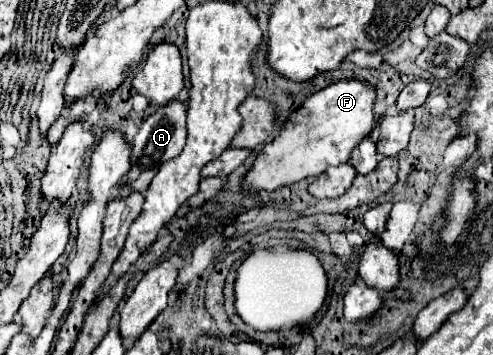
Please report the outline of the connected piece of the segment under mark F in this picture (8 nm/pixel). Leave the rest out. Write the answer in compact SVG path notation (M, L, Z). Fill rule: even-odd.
M339 80L309 96L303 106L291 114L283 132L273 142L263 146L251 172L245 176L245 186L251 192L275 190L309 176L319 176L329 166L347 162L351 150L363 138L367 138L367 134L375 126L375 118L371 112L373 100L373 86L361 80Z

